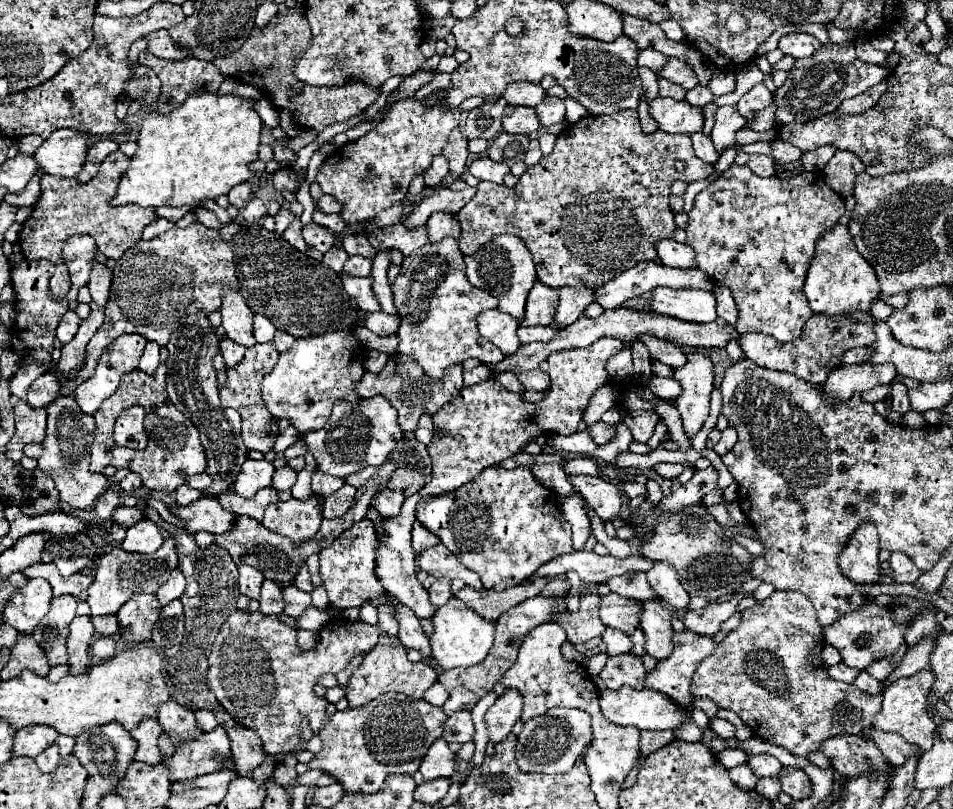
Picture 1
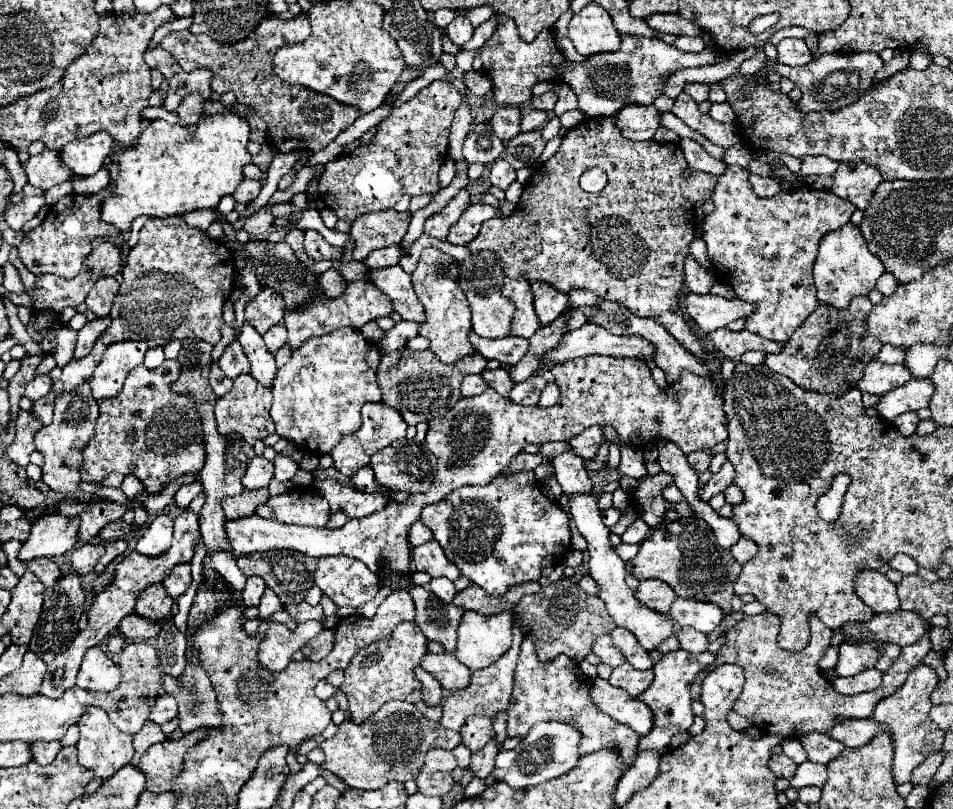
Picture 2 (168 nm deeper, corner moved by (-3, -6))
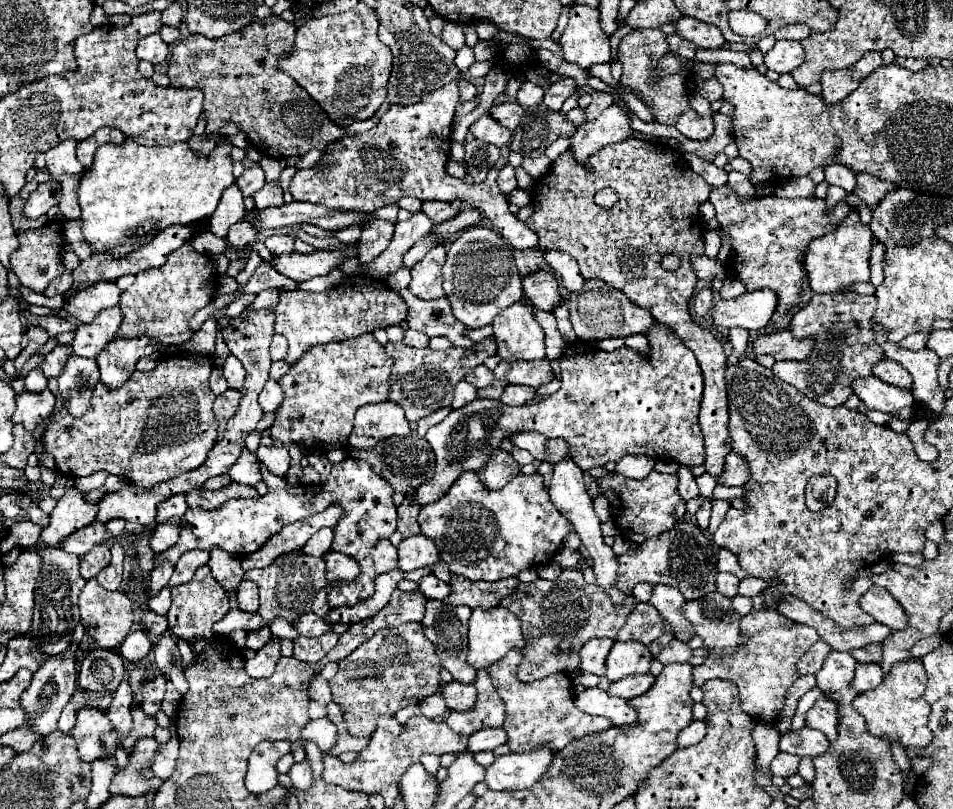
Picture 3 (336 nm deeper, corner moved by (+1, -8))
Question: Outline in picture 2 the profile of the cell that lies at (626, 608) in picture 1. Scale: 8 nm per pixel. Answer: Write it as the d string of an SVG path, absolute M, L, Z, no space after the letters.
M616 626L612 630L612 640L614 640L614 646L618 650L622 650L624 658L636 668L636 670L648 670L654 666L654 662L650 660L648 652L638 644L636 636L632 632L628 632L624 626Z

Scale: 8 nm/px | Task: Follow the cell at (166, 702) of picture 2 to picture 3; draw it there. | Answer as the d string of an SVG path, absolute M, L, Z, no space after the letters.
M156 674L152 680L148 680L142 688L142 708L146 714L156 714L160 710L162 696L166 692L166 676Z

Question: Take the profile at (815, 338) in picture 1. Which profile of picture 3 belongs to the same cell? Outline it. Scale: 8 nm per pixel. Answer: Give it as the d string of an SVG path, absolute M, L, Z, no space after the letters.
M814 294L808 306L794 314L794 336L816 336L816 352L806 362L776 362L774 374L792 384L804 396L824 404L840 406L852 394L852 378L872 374L872 366L884 358L880 346L874 342L870 318L876 312L876 296L862 294Z

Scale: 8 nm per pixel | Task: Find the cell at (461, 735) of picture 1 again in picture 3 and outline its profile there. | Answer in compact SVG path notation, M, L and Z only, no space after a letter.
M484 728L468 738L468 750L480 752L480 750L494 750L500 744L506 744L508 736L504 734L504 728Z

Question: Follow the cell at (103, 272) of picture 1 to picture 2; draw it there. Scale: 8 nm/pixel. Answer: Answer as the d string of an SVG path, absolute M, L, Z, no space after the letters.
M100 278L100 282L94 284L86 298L88 310L92 310L96 316L108 316L114 296L118 294L118 286L120 284L116 282L116 278Z

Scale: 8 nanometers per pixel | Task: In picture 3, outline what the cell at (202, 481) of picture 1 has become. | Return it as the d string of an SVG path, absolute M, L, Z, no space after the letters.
M170 496L168 500L158 504L156 522L166 522L166 520L172 520L172 518L180 518L180 516L184 516L186 510L188 510L188 506L184 502L184 496Z

